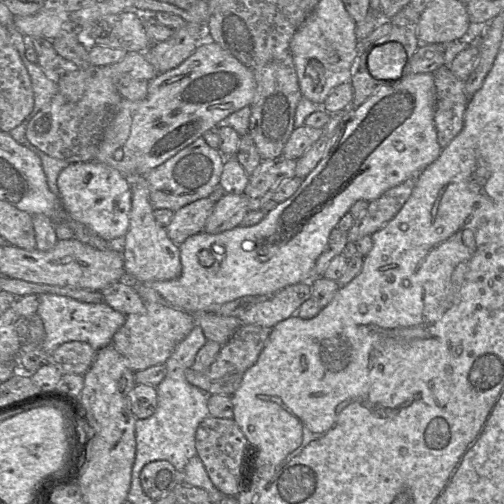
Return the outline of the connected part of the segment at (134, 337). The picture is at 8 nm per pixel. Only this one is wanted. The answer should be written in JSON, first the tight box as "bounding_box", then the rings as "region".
{"bounding_box":[111,302,195,372],"region":[[[145,302],[146,312],[126,315],[125,323],[115,333],[111,345],[124,358],[126,365],[137,372],[164,364],[176,346],[188,336],[195,321],[191,313],[157,302]]]}

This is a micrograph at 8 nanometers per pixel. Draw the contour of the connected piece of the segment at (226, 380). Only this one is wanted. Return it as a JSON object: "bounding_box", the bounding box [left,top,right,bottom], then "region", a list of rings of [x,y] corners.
{"bounding_box":[186,325,272,396],"region":[[[244,325],[234,333],[230,340],[222,345],[215,361],[204,371],[186,369],[187,381],[208,393],[232,396],[240,386],[244,373],[253,366],[263,350],[272,328],[259,325]]]}

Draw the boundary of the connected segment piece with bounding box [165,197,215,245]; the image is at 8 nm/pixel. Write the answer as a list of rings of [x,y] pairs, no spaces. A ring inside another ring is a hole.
[[[206,197],[175,211],[169,225],[165,227],[169,238],[180,245],[188,237],[202,232],[214,204],[209,197]]]

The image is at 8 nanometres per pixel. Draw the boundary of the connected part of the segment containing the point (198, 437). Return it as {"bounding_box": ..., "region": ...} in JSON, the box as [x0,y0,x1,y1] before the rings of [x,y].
{"bounding_box":[195,417,254,496],"region":[[[206,417],[198,426],[195,435],[197,455],[202,460],[205,469],[218,490],[226,496],[235,496],[250,485],[250,479],[254,472],[254,452],[250,454],[250,445],[233,418]]]}

